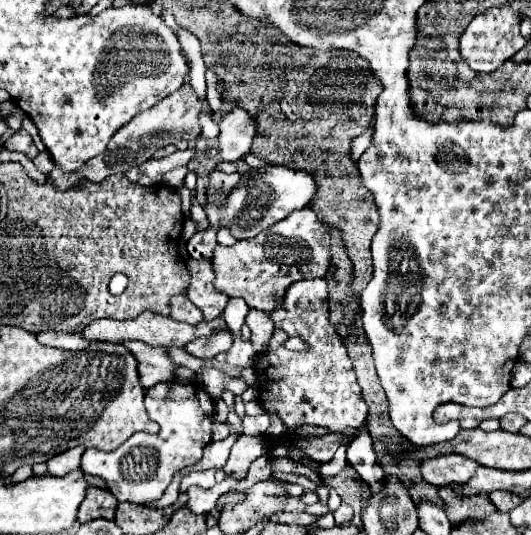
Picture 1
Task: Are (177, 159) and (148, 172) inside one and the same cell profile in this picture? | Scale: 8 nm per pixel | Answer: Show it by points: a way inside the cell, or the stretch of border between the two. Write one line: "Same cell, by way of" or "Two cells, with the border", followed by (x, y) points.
Same cell, by way of (162, 167)

